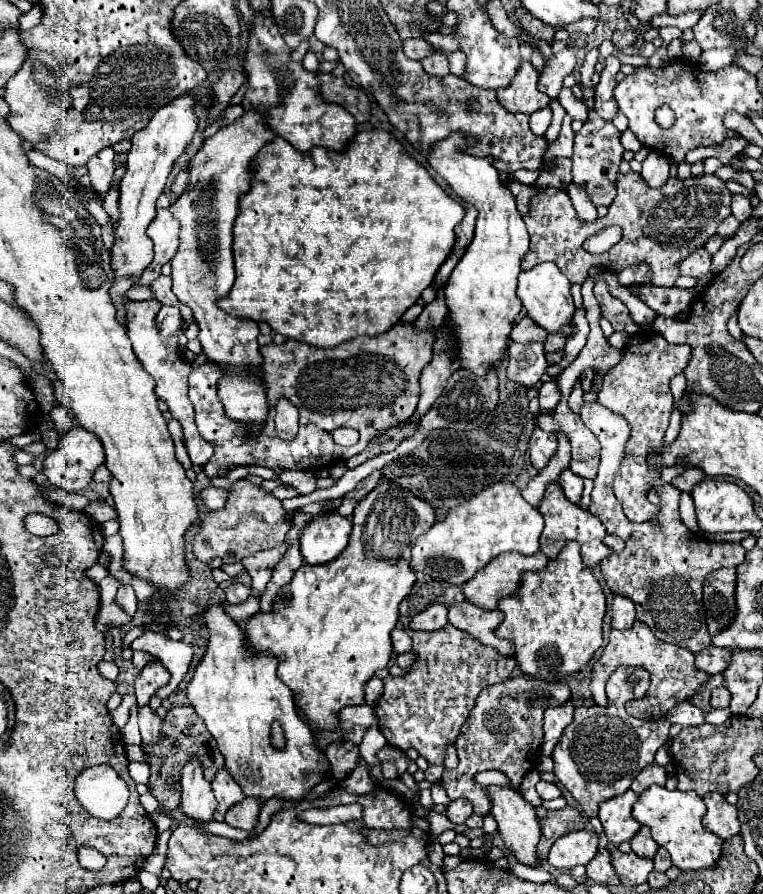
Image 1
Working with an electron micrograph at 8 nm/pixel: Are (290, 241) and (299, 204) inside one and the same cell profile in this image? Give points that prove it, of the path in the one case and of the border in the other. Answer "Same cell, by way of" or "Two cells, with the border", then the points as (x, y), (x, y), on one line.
Same cell, by way of (291, 223)

